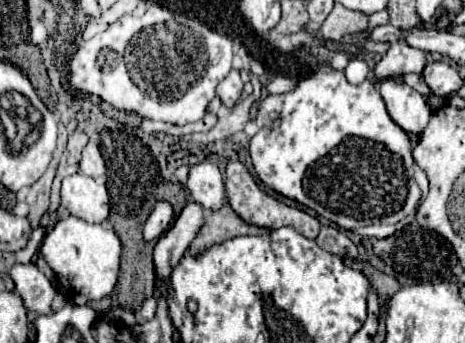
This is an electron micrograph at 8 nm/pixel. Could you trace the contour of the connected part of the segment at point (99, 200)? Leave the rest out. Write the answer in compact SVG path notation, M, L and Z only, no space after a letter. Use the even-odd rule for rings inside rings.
M75 173L63 179L61 205L73 217L89 223L101 223L109 217L107 187L83 173Z

